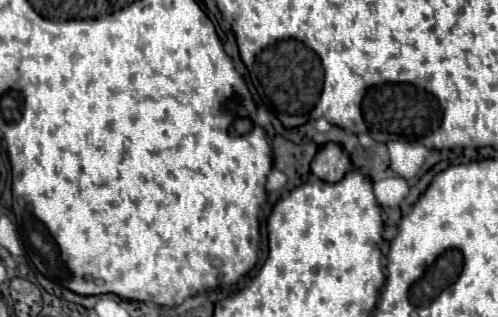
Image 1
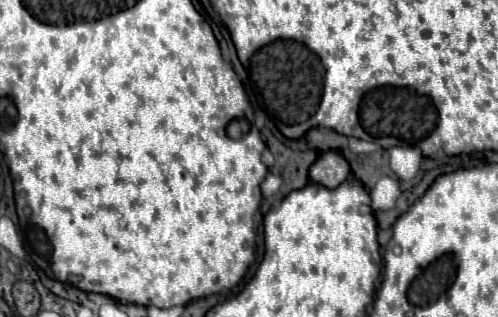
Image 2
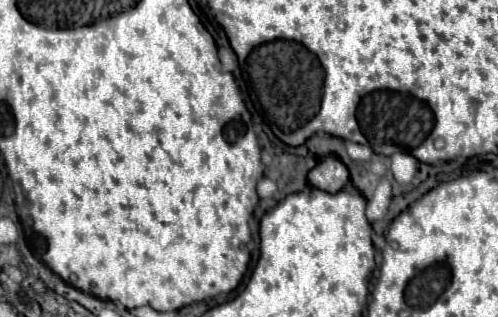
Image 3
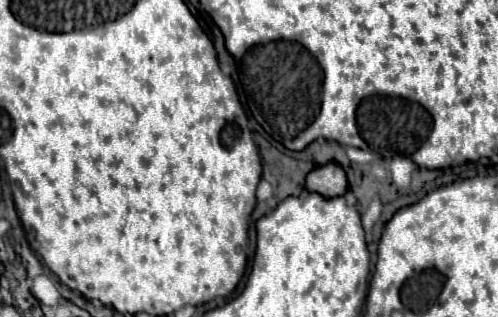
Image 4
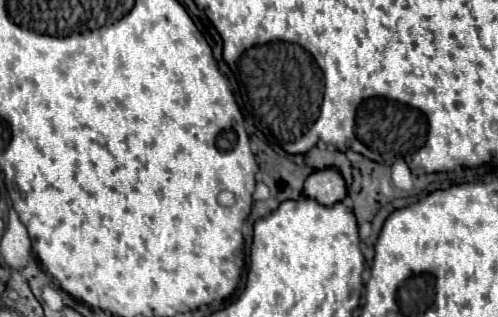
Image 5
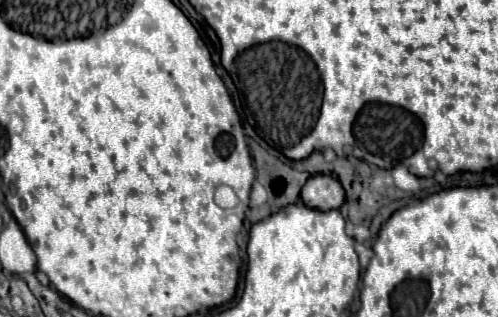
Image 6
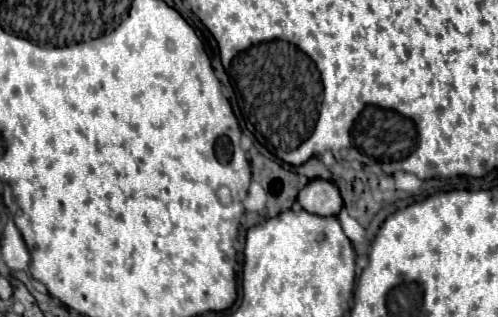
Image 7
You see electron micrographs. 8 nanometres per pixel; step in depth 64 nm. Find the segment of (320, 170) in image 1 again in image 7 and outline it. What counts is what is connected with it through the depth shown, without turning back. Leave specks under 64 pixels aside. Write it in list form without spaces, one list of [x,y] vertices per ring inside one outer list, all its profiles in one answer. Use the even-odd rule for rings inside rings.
[[[328,180],[308,182],[298,194],[298,204],[306,212],[318,214],[318,216],[338,216],[338,212],[342,210],[340,192]]]

